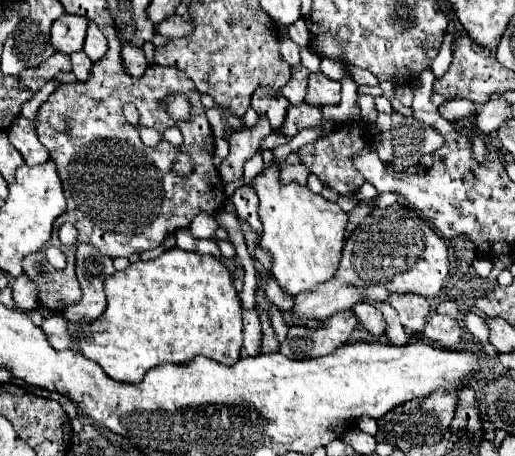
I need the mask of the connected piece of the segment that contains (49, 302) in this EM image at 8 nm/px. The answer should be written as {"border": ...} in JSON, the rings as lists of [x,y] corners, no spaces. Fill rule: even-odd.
{"border":[[[67,248],[63,252],[67,256],[67,268],[63,272],[49,268],[49,262],[47,262],[43,250],[31,254],[23,262],[23,272],[27,276],[31,276],[41,290],[39,302],[45,308],[57,310],[57,312],[65,310],[67,306],[77,302],[79,296],[81,296],[81,288],[79,288],[79,282],[77,282],[77,276],[75,276],[75,252],[73,252],[73,248]],[[37,262],[43,264],[43,274],[35,268]]]}

